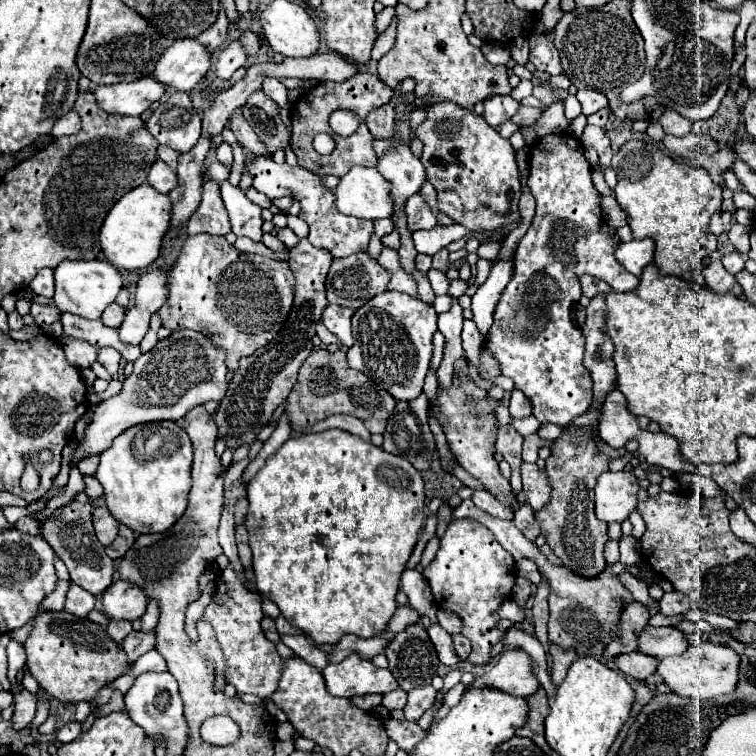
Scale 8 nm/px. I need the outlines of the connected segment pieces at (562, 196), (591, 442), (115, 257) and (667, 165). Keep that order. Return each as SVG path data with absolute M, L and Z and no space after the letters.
M558 133L542 137L530 155L528 187L536 199L536 215L528 233L520 239L514 253L514 277L506 285L500 303L494 311L494 325L490 327L484 347L500 361L502 375L514 379L520 389L532 401L532 415L540 423L556 423L566 427L574 417L588 411L592 403L592 377L582 365L584 335L570 319L572 307L582 297L580 275L592 273L596 279L606 281L614 291L632 291L638 285L638 277L628 273L614 257L618 247L618 235L608 233L608 223L602 217L602 195L592 185L592 169L584 157L584 149L576 137Z
M572 423L566 427L564 435L560 435L552 443L552 455L546 459L552 497L542 511L536 511L536 521L542 527L546 543L550 545L554 555L562 559L564 567L582 577L596 577L606 567L604 543L608 541L608 525L598 521L594 515L594 485L596 477L608 471L612 457L604 455L596 447L598 425L590 425L590 433L586 433L586 429L588 427L584 425Z
M144 183L132 191L128 191L108 213L102 229L100 243L106 259L118 269L144 269L148 267L160 253L162 239L170 225L172 201L168 195L158 193L152 185Z
M626 141L612 157L612 169L618 175L614 195L628 217L634 239L654 239L656 259L660 273L686 277L700 259L716 251L718 241L710 233L710 217L720 211L722 189L716 185L708 171L694 165L674 161L662 149L644 141Z

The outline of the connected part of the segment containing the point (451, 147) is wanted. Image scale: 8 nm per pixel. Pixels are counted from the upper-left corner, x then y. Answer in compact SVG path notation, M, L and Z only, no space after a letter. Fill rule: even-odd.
M442 101L436 105L428 105L426 119L416 127L414 135L424 143L422 153L422 165L426 169L428 181L436 189L438 209L448 215L454 223L460 223L468 229L468 233L488 233L486 241L502 241L502 229L516 223L520 219L518 213L518 199L520 199L520 175L514 159L514 149L508 139L500 137L500 133L490 127L482 115L476 115L474 111L460 109L458 105L452 105L450 101Z

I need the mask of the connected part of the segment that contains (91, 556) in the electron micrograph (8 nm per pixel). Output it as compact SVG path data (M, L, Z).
M80 493L72 505L56 509L54 519L42 521L42 535L50 543L54 553L60 555L62 561L66 563L70 581L92 595L100 595L104 593L104 589L108 589L108 585L114 579L114 561L106 555L104 545L100 545L100 541L94 535L92 511L94 511L94 505L88 501L86 493Z

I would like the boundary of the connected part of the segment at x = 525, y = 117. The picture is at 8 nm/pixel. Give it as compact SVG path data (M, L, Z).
M520 107L518 115L514 117L514 123L518 123L518 127L526 127L526 125L534 125L536 119L540 117L540 109L534 107Z

